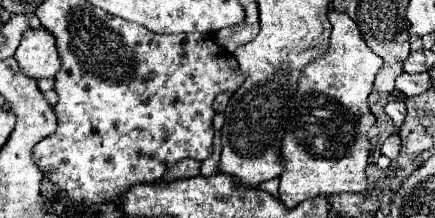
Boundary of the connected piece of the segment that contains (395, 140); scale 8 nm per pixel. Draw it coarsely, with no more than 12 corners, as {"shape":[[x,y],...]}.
{"shape":[[399,134],[391,136],[383,142],[381,154],[397,158],[401,148]]}

